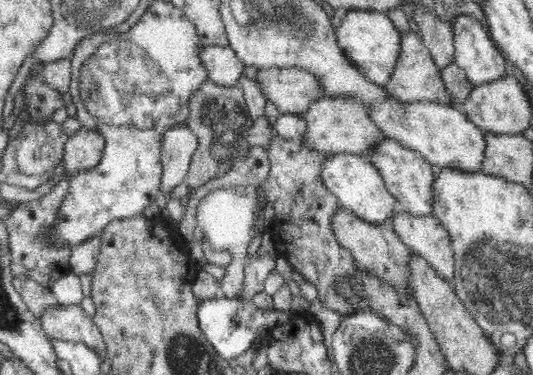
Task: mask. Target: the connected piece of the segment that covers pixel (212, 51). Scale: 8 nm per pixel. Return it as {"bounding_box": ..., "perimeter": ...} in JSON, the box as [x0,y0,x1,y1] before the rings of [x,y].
{"bounding_box":[198,46,243,86],"perimeter":[[[204,46],[198,53],[201,65],[206,67],[207,80],[230,86],[242,76],[243,62],[227,46]]]}

